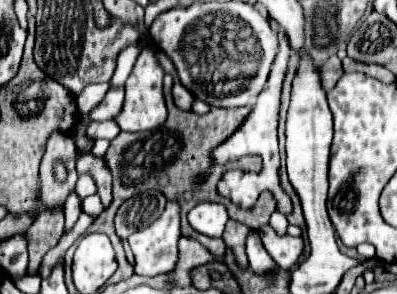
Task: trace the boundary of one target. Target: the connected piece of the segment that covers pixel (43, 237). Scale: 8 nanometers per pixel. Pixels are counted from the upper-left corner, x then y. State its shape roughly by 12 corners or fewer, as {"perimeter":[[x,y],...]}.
{"perimeter":[[39,213],[29,241],[29,275],[63,235],[63,213]]}

